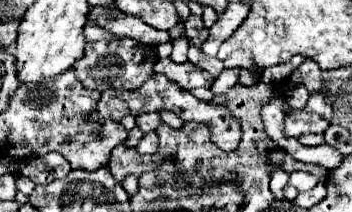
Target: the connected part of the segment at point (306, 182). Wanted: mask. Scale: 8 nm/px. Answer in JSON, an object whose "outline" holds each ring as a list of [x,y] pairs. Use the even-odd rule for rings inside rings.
{"outline":[[[295,171],[295,173],[289,175],[289,183],[295,185],[299,191],[309,191],[309,189],[313,189],[319,183],[319,179],[315,175],[311,175],[311,173]]]}

